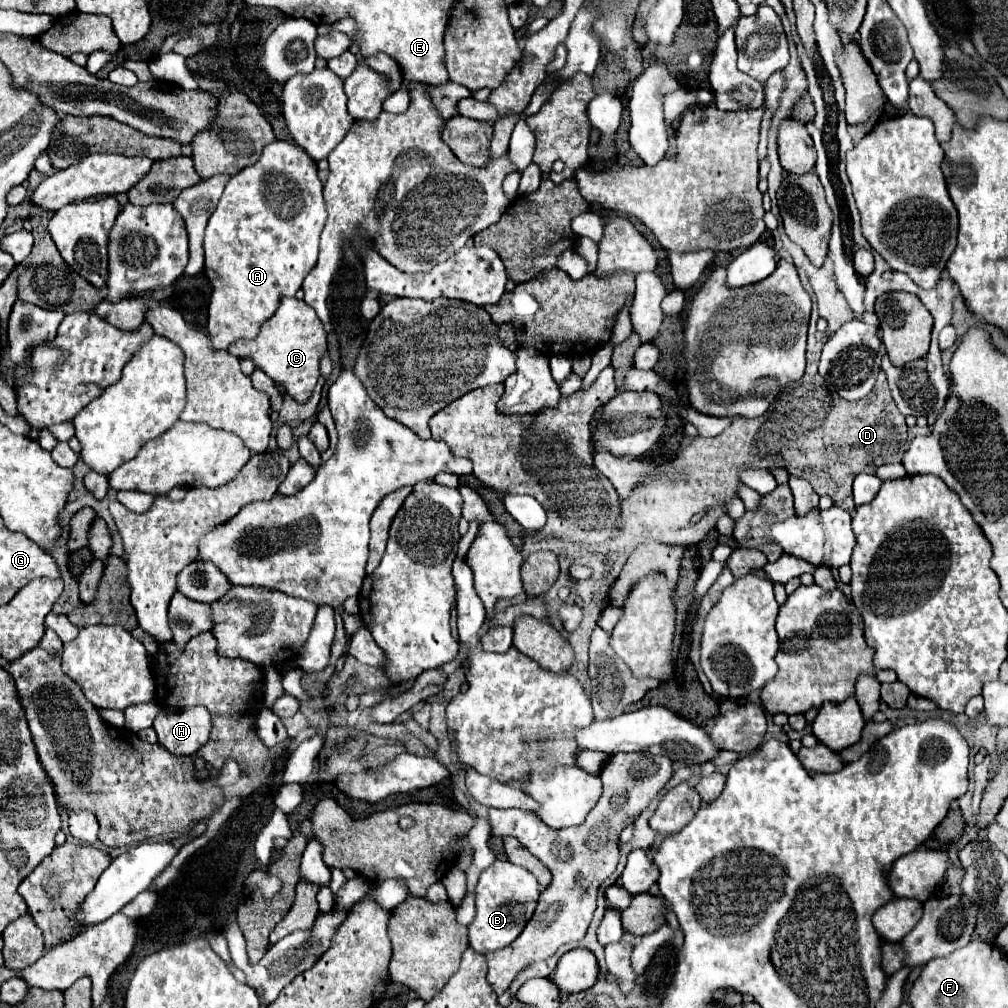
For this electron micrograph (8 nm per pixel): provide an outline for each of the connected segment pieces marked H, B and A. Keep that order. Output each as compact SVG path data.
M201 706L175 711L159 707L153 728L159 734L159 744L167 752L175 756L195 754L209 740L211 716Z
M495 860L479 878L475 888L475 918L469 924L469 946L479 954L509 946L531 920L541 894L533 874L509 860Z
M275 140L273 144L267 144L257 160L257 164L249 166L249 168L243 168L241 172L237 172L235 176L231 176L231 180L227 182L225 186L225 192L215 208L215 212L211 214L209 222L207 222L207 228L205 228L205 276L209 278L211 282L211 288L213 288L213 294L211 294L211 304L209 304L209 314L207 314L207 330L209 330L209 338L211 338L211 344L215 348L227 348L231 342L235 342L237 338L255 338L257 332L259 332L259 326L269 320L281 298L283 296L295 296L295 292L301 288L307 272L313 270L313 266L317 264L317 250L319 250L319 236L323 232L323 226L327 222L327 210L325 210L325 202L323 202L323 184L317 176L317 166L315 162L307 156L305 150L301 150L301 146L297 146L295 142L289 142L289 140Z

